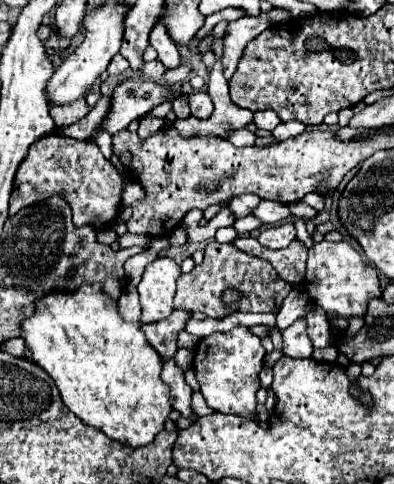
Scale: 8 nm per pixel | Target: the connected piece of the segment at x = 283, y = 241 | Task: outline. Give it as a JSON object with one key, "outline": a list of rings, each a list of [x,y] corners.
{"outline":[[[283,223],[283,225],[275,225],[269,227],[265,231],[261,231],[261,235],[257,237],[257,241],[267,247],[267,249],[283,249],[289,247],[289,243],[295,239],[295,227],[293,223]]]}

